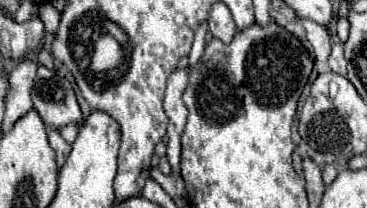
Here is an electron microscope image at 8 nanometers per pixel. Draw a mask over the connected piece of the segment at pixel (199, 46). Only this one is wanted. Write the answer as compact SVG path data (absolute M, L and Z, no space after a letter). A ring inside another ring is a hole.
M203 21L197 31L195 31L195 43L193 43L193 49L189 53L189 61L197 63L201 57L203 57L203 51L205 51L205 33L207 33L207 23Z

